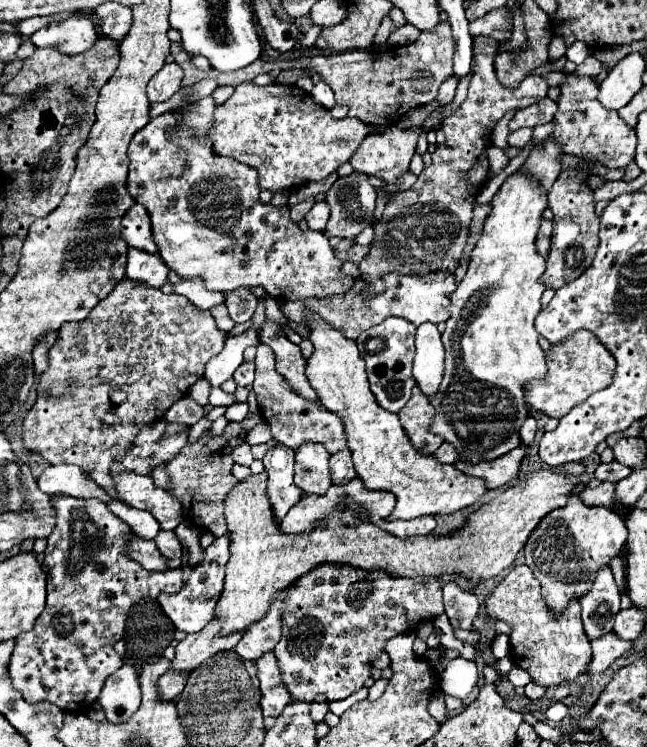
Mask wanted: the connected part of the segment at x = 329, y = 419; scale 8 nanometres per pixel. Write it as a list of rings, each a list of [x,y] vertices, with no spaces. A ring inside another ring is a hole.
[[[261,343],[257,345],[257,359],[255,359],[255,381],[253,381],[253,391],[257,395],[257,403],[261,409],[263,419],[269,423],[273,431],[273,439],[279,443],[297,449],[305,441],[319,441],[325,445],[329,453],[337,453],[339,449],[345,447],[345,433],[341,429],[341,419],[333,413],[329,413],[323,405],[305,401],[299,397],[287,383],[285,379],[277,373],[275,369],[275,353],[269,345]]]

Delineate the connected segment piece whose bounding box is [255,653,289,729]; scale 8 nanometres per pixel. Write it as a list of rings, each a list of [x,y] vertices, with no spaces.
[[[265,653],[257,663],[257,677],[261,681],[261,709],[265,719],[265,729],[273,727],[275,719],[281,715],[285,705],[289,703],[289,693],[281,681],[281,673],[273,653]]]

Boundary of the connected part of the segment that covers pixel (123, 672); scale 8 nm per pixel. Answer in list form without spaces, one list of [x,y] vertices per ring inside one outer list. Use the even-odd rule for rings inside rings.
[[[123,665],[105,681],[99,703],[111,723],[125,723],[139,709],[141,689],[133,665]]]

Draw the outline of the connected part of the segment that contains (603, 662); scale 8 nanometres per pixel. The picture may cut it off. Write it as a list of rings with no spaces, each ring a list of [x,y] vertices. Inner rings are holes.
[[[613,633],[601,635],[591,641],[591,661],[587,665],[587,673],[603,673],[617,657],[631,649],[631,641],[623,641]]]

